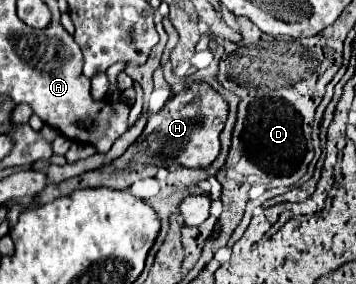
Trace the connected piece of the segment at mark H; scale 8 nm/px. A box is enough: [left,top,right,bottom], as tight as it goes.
[31,81,229,207]

